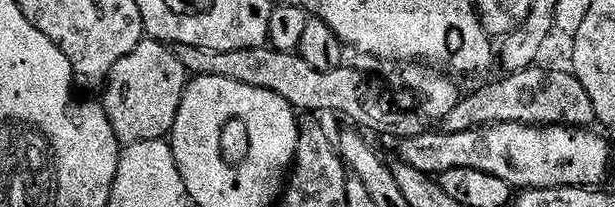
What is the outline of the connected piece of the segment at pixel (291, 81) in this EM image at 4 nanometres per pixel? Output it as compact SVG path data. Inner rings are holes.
M268 45L227 53L211 49L200 51L197 47L177 47L176 53L190 76L227 77L231 81L239 81L255 89L267 89L283 97L283 101L287 101L301 113L342 111L353 122L350 124L366 132L378 131L381 135L394 135L394 140L397 141L416 137L423 130L423 119L420 114L412 115L409 111L400 111L399 108L393 107L393 99L389 96L388 89L379 80L368 79L363 72L356 71L349 65L331 69L330 72L319 72L301 59L299 54L291 51L274 51Z

